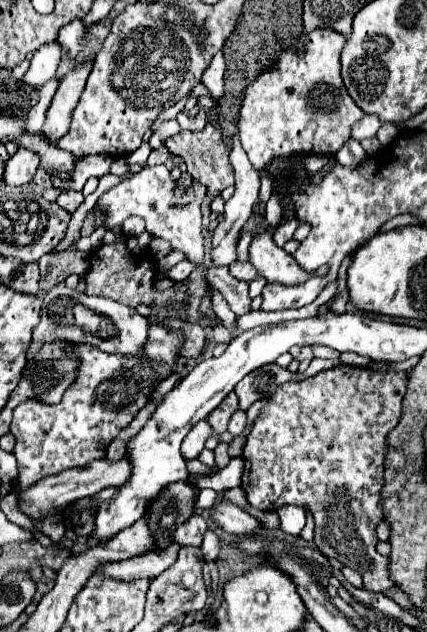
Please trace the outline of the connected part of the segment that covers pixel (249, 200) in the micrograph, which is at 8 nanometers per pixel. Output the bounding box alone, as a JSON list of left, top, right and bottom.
[211,135,259,267]

